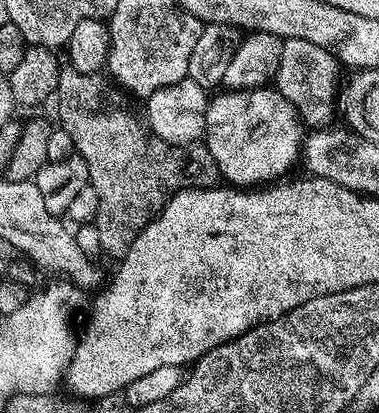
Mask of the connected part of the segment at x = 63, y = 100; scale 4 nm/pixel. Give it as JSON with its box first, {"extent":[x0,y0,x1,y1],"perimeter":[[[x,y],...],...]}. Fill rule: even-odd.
{"extent":[55,67,219,259],"perimeter":[[[71,67],[62,68],[59,75],[59,83],[55,94],[55,102],[57,101],[57,117],[60,128],[67,131],[67,135],[71,135],[71,143],[74,150],[83,159],[87,159],[87,171],[89,172],[89,183],[95,187],[96,193],[99,195],[99,211],[95,228],[97,228],[97,241],[101,244],[101,249],[109,257],[120,259],[127,255],[127,251],[131,247],[131,243],[135,243],[135,239],[143,232],[143,230],[153,222],[157,216],[163,211],[163,207],[171,198],[181,189],[212,189],[218,184],[219,174],[217,172],[217,164],[215,159],[211,159],[211,151],[204,143],[194,143],[192,145],[172,145],[163,139],[159,139],[159,135],[155,135],[153,130],[143,120],[142,114],[137,113],[129,106],[130,98],[108,76],[101,73],[84,73],[83,71],[75,71]]]}

